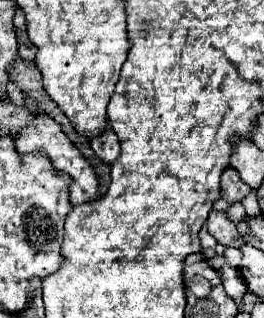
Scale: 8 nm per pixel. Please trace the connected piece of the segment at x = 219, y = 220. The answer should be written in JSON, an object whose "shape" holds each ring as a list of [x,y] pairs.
{"shape":[[[210,211],[210,217],[206,221],[206,227],[208,227],[208,233],[224,247],[242,247],[244,245],[244,239],[242,235],[238,233],[236,225],[226,217],[226,213],[216,213],[216,211]]]}

